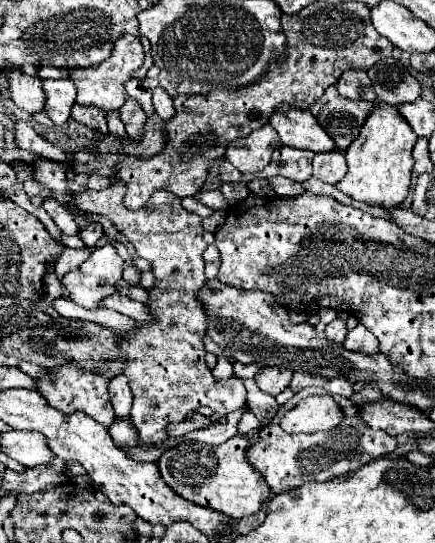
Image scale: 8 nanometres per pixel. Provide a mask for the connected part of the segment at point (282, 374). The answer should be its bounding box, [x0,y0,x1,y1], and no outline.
[254,368,292,396]

